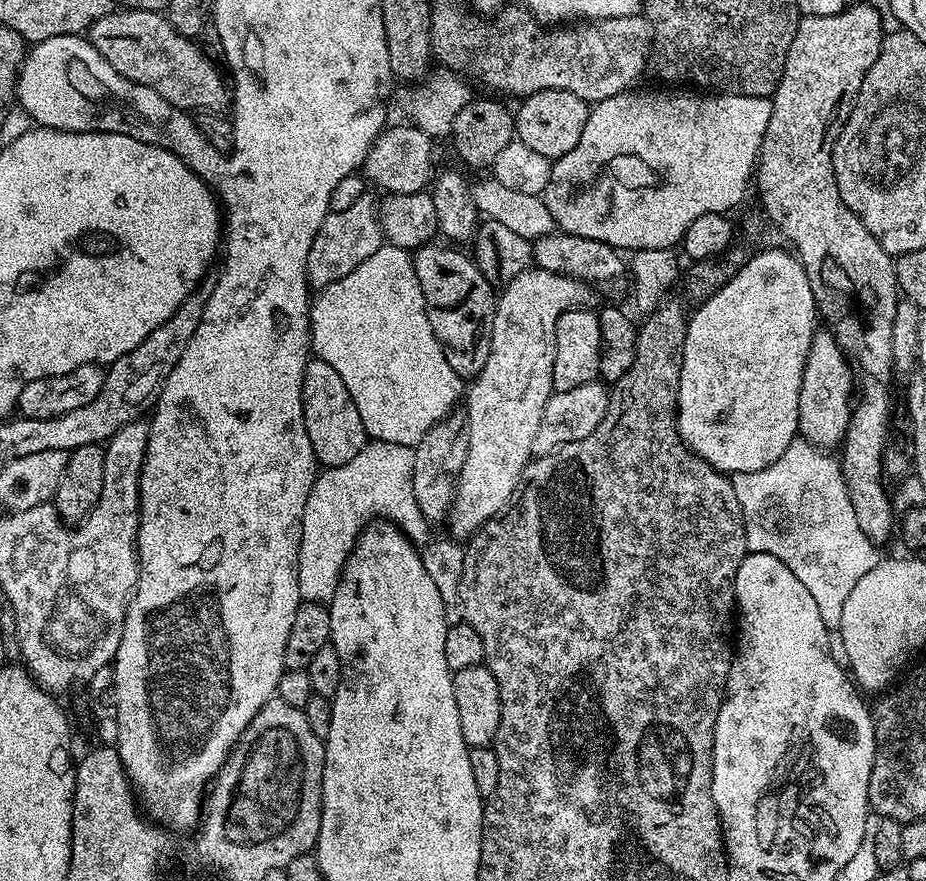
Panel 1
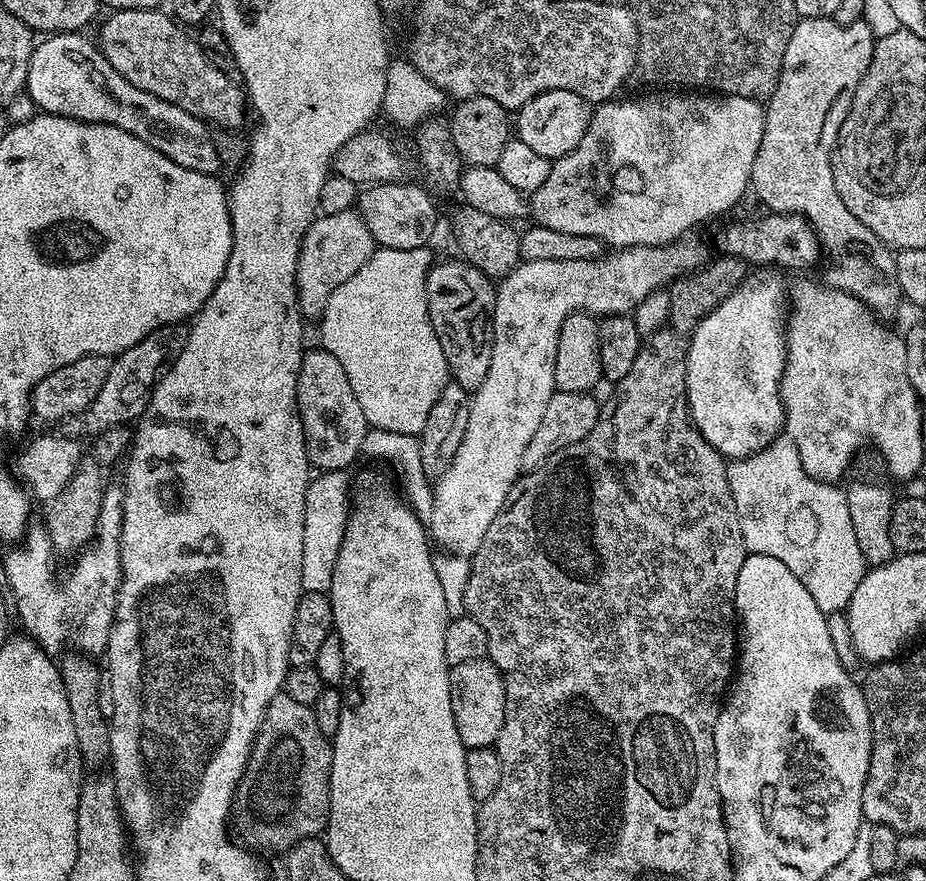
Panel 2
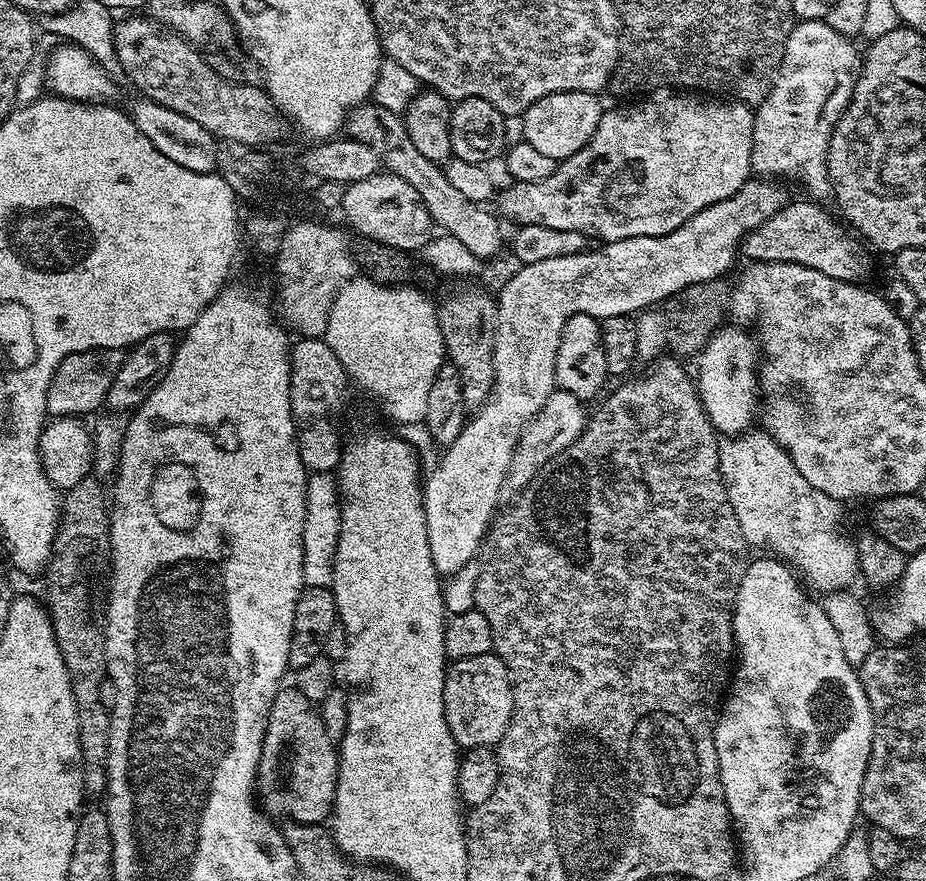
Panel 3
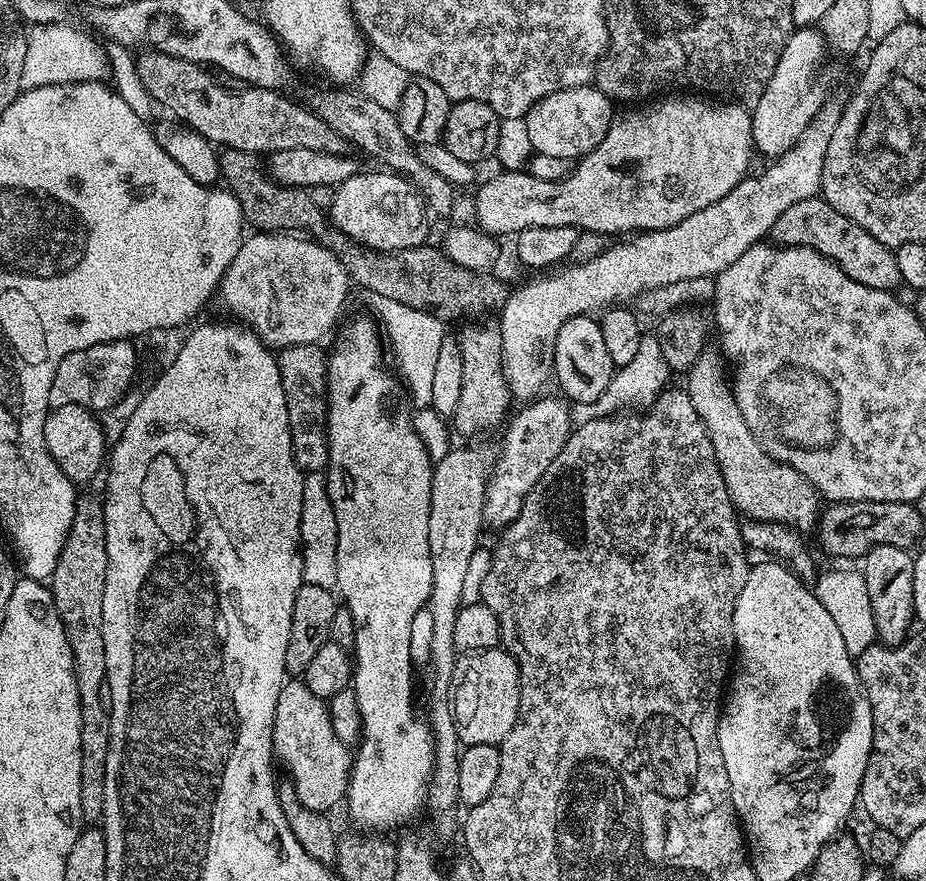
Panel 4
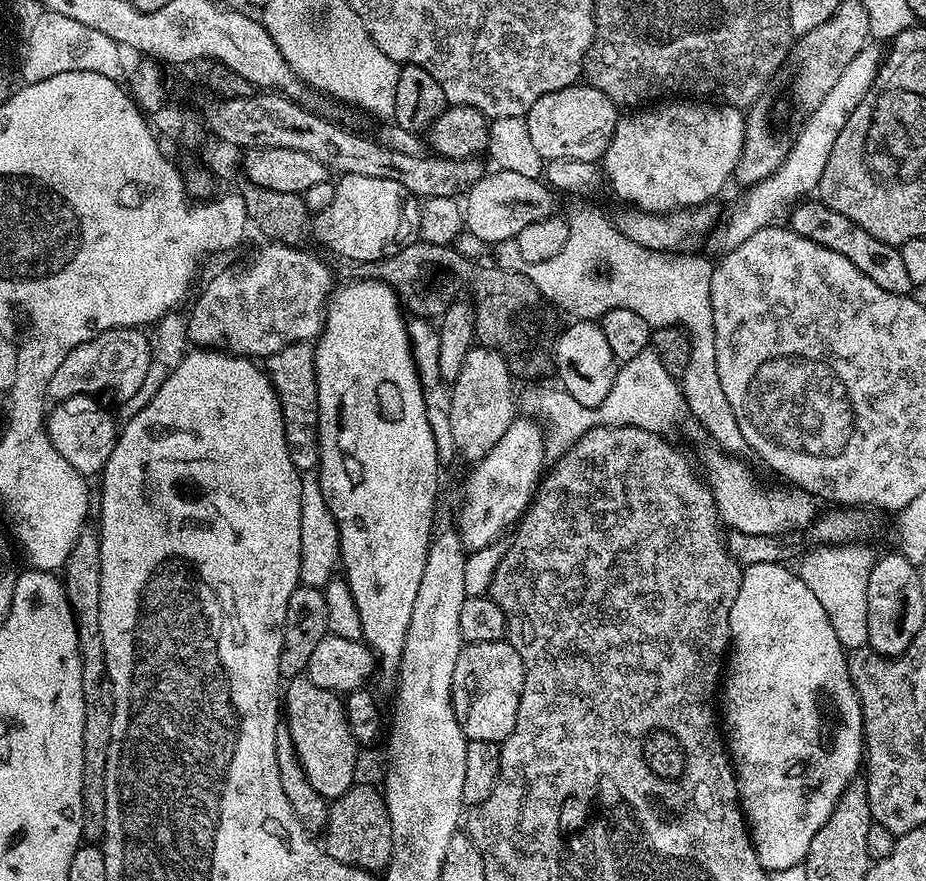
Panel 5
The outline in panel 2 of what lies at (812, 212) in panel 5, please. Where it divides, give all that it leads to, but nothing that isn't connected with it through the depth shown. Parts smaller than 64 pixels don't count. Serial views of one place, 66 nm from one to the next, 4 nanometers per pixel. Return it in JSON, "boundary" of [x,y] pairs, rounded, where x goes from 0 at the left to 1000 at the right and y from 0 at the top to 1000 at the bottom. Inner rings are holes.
{"boundary":[[[829,241],[822,250],[799,250],[773,268],[774,287],[796,291],[809,302],[839,302],[841,305],[864,304],[867,300],[887,299],[888,283],[881,263],[868,245],[852,241]]]}

